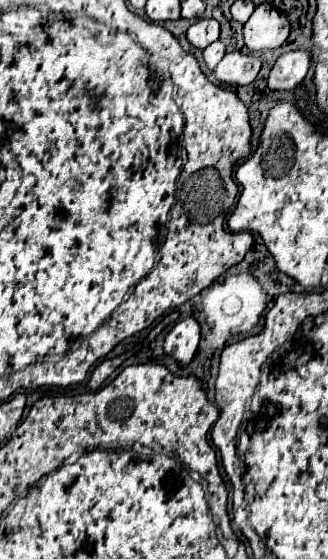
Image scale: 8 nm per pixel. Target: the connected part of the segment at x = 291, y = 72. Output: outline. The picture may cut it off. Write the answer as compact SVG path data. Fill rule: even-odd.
M288 51L288 53L282 53L272 71L270 71L270 77L268 77L268 87L272 91L292 91L296 89L306 73L308 73L308 67L312 63L312 55L308 51Z

